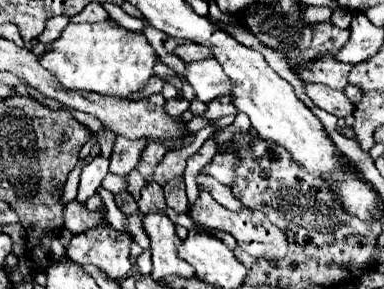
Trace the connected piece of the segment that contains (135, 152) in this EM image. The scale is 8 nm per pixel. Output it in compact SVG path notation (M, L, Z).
M117 136L109 172L115 176L127 176L139 164L139 158L141 158L141 152L145 146L147 146L147 142L133 142L133 140Z

